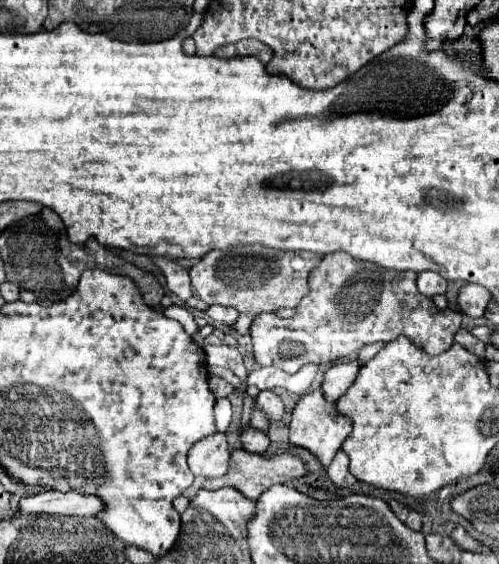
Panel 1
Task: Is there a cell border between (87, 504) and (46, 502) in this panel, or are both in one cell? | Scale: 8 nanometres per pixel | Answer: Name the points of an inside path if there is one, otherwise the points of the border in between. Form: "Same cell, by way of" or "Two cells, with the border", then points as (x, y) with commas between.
Same cell, by way of (66, 504)

